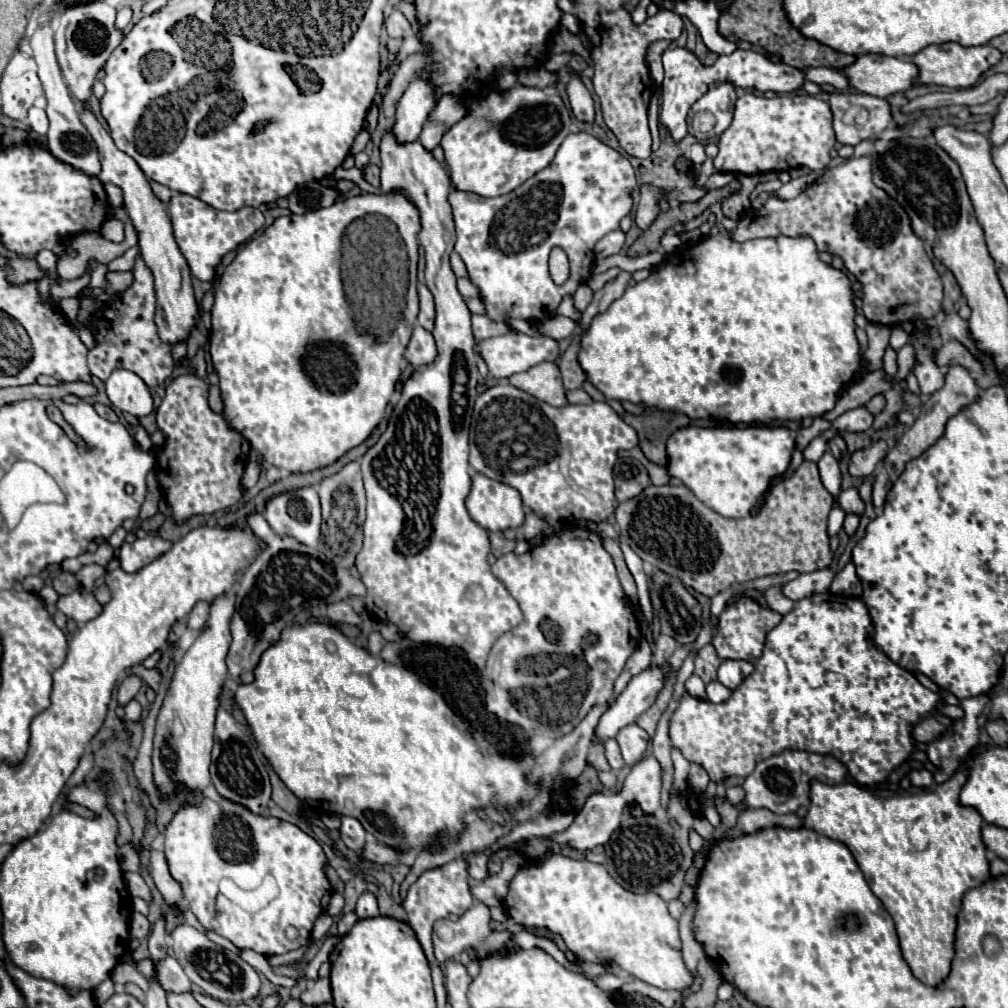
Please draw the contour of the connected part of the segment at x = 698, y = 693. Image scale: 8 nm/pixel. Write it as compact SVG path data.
M693 674L693 676L685 682L685 688L687 688L689 694L693 694L695 698L705 698L705 684L703 684L703 680L701 680L697 674Z

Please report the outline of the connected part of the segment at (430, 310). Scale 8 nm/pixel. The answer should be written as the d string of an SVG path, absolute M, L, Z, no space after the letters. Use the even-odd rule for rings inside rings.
M419 284L419 300L421 300L421 310L419 310L419 324L427 330L433 330L435 324L435 304L433 304L433 294L425 284Z

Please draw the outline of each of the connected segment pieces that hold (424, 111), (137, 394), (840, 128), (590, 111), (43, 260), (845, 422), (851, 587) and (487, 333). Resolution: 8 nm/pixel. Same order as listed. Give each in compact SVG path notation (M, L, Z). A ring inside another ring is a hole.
M417 76L401 96L395 118L389 126L395 140L399 144L415 142L433 106L435 106L435 88L429 82L425 82L425 78Z
M113 370L105 382L105 390L113 406L133 414L135 418L143 418L153 412L149 388L145 388L145 382L131 370Z
M861 92L829 94L833 110L833 128L841 144L859 144L861 140L879 136L891 124L889 102ZM853 112L853 116L849 116Z
M571 76L567 80L567 94L569 94L569 102L573 108L573 114L579 122L587 122L593 124L595 122L595 106L593 106L593 98L587 92L587 88L583 86L583 82L579 80L579 76Z
M41 250L39 256L37 256L37 262L39 262L41 268L47 270L47 274L49 274L49 282L59 280L57 270L55 270L55 266L57 266L57 258L55 258L55 254L53 254L51 250Z
M861 406L857 410L847 410L843 416L839 416L833 426L839 430L839 432L863 432L867 428L871 428L873 424L873 414Z
M847 562L847 566L835 576L833 584L831 584L831 592L835 596L853 596L859 598L861 596L861 582L855 574L855 565L853 562Z
M473 316L473 332L475 332L475 338L477 340L483 340L483 338L491 338L491 336L501 336L501 334L509 334L513 332L507 324L503 322L495 322L487 316Z

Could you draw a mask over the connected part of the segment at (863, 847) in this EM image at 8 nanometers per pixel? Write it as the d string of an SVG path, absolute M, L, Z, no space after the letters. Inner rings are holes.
M963 760L955 774L947 782L937 784L935 790L911 788L907 792L871 792L869 788L857 786L853 782L843 782L837 786L813 782L811 806L803 822L805 828L811 828L823 836L829 836L831 840L839 840L849 846L859 868L865 874L869 888L885 904L887 912L895 920L901 950L907 964L911 966L911 972L927 986L939 986L951 972L951 960L955 956L957 912L961 910L963 894L991 878L981 840L983 816L973 806L963 806L959 802L959 792L967 782L967 776L969 766L967 760Z

